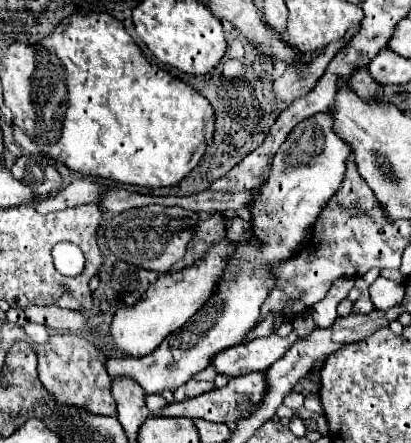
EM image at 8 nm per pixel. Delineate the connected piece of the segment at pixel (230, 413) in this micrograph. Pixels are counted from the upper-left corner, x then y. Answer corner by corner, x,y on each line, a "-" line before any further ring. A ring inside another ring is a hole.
247,373
243,377
231,379
223,389
213,389
209,393
203,393
201,397
193,397
181,403
167,405
161,415
163,417
189,417
189,419
205,419
213,423
237,423
243,417
249,417
255,407
261,405
263,393
265,393
267,381
263,381
263,373

